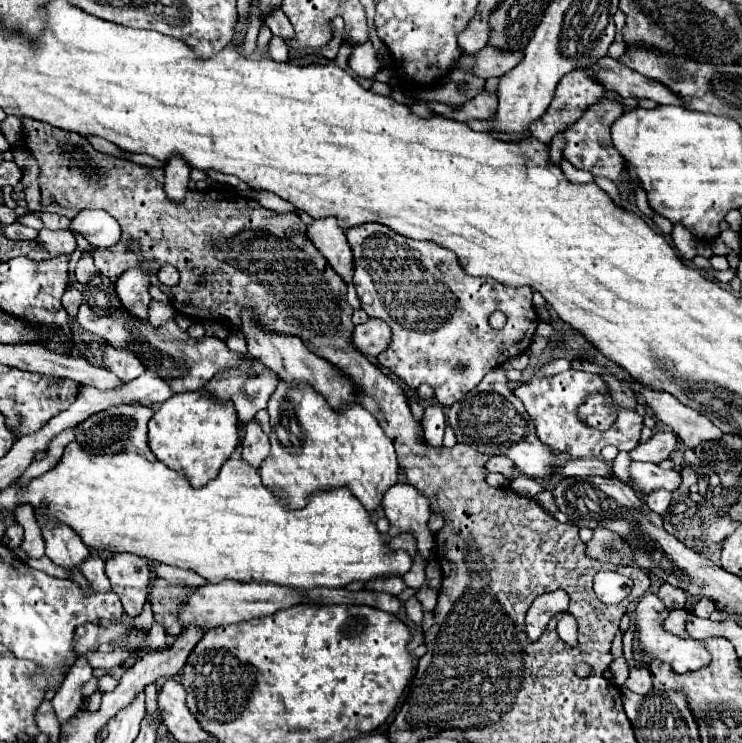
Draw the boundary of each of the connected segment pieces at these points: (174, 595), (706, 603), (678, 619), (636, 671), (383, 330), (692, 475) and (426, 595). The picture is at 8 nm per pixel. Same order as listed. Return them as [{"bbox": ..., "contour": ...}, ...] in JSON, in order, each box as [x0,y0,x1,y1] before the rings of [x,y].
[{"bbox":[151,578,193,636],"contour":[[[157,578],[153,586],[153,592],[151,592],[153,614],[155,614],[155,620],[163,624],[167,634],[177,636],[181,632],[181,624],[177,624],[177,600],[181,600],[185,592],[193,592],[193,588],[171,586],[161,578]]]},{"bbox":[695,596,715,618],"contour":[[[703,596],[703,598],[697,602],[697,606],[695,606],[695,616],[699,616],[699,618],[709,618],[709,614],[711,614],[713,610],[715,610],[715,600]]]},{"bbox":[665,610,687,636],"contour":[[[673,610],[665,620],[665,628],[669,628],[669,632],[677,636],[687,636],[687,630],[683,626],[683,610]]]},{"bbox":[625,660,651,694],"contour":[[[637,660],[635,668],[629,672],[629,678],[625,680],[625,688],[633,690],[637,694],[647,694],[651,690],[651,674],[649,674],[647,666],[643,666],[639,660]]]},{"bbox":[353,318,391,356],"contour":[[[369,318],[365,324],[355,326],[353,344],[367,356],[379,356],[391,342],[391,328],[381,318]]]},{"bbox":[677,466,697,496],"contour":[[[685,466],[685,468],[681,470],[681,486],[677,488],[677,494],[679,494],[679,496],[685,496],[693,484],[697,484],[697,472],[695,472],[693,468]]]},{"bbox":[417,586,437,610],"contour":[[[421,586],[419,588],[419,592],[417,592],[417,596],[419,596],[419,602],[423,604],[423,610],[433,610],[435,608],[435,604],[437,604],[437,590],[435,588],[431,588],[431,586]]]}]

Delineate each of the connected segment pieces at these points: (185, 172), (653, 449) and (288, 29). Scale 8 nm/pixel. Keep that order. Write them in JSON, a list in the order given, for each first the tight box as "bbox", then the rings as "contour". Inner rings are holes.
[{"bbox":[165,160,191,204],"contour":[[[169,160],[165,164],[165,194],[169,200],[181,204],[187,194],[187,182],[189,182],[189,172],[191,168],[185,168],[181,160]]]},{"bbox":[629,432,677,464],"contour":[[[655,432],[645,444],[639,444],[629,454],[631,454],[631,460],[659,464],[661,460],[669,458],[669,454],[675,448],[677,448],[677,436],[673,432]]]},{"bbox":[265,8,293,38],"contour":[[[281,8],[271,10],[271,14],[267,14],[265,20],[267,20],[265,24],[271,28],[273,36],[281,36],[281,38],[293,36],[293,26],[289,24],[289,20],[287,20],[287,16],[285,16],[285,12]]]}]

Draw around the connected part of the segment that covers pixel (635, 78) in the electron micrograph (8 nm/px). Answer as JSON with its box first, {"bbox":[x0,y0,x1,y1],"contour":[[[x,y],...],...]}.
{"bbox":[589,56,683,106],"contour":[[[603,56],[601,62],[589,66],[589,70],[595,72],[597,80],[607,88],[615,90],[623,98],[649,98],[657,104],[673,104],[681,106],[683,100],[665,84],[659,84],[657,80],[645,78],[643,74],[627,68],[619,60],[613,60],[611,56]]]}

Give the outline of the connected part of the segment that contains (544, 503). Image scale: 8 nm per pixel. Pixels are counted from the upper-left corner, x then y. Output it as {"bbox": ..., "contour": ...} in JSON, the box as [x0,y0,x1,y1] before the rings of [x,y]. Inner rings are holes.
{"bbox":[535,490,559,514],"contour":[[[549,490],[539,492],[539,494],[535,496],[535,502],[537,502],[543,510],[547,510],[549,514],[557,514],[557,512],[559,512],[559,508],[557,508],[557,504],[555,504],[555,500],[553,500],[553,494],[551,494]]]}

